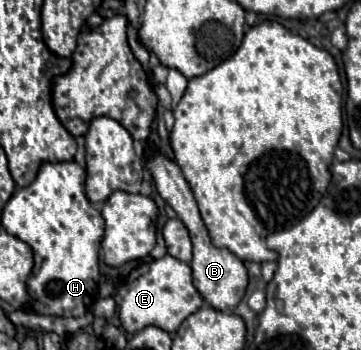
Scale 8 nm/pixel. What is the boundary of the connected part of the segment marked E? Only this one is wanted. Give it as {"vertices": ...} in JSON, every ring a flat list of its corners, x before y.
{"vertices":[[166,254,160,260,152,260,148,264,140,264,138,268,134,268,128,274,128,278,120,284,114,300,118,306,122,326,130,334,144,330,146,326,158,326,174,334,180,322,184,322,188,314,194,314,204,302,200,292,192,284,192,268,186,262,172,258,170,254]]}

